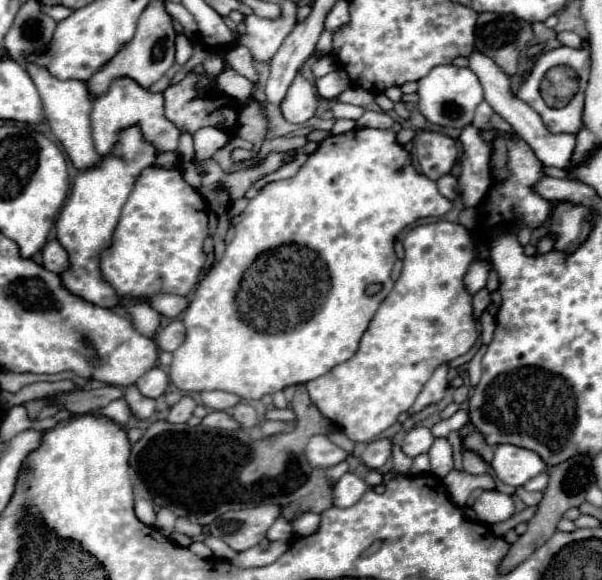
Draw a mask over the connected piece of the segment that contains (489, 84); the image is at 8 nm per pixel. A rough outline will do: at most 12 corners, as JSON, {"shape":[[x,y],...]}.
{"shape":[[471,53],[485,101],[543,165],[569,167],[575,135],[553,135],[493,59]]}

